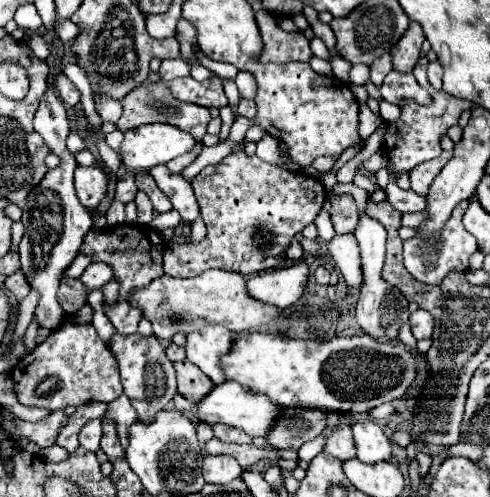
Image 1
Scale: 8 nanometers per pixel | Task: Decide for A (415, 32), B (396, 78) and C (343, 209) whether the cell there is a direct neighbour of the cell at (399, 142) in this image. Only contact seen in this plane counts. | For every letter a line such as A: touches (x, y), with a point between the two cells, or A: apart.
A: touches (416, 63)
B: touches (416, 79)
C: apart

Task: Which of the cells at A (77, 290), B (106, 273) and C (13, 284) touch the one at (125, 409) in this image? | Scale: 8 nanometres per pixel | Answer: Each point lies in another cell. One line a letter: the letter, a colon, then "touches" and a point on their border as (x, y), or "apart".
A: apart
B: apart
C: apart

